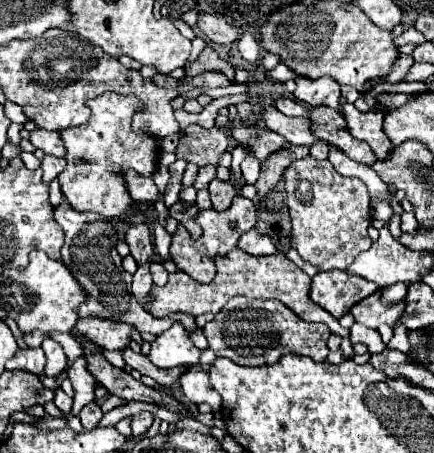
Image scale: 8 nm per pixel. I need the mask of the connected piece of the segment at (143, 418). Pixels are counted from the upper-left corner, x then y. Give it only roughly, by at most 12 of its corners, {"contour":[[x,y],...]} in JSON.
{"contour":[[152,413],[132,417],[132,435],[144,435],[154,423]]}

